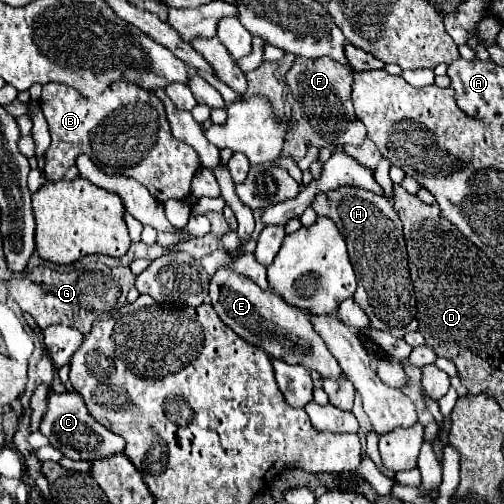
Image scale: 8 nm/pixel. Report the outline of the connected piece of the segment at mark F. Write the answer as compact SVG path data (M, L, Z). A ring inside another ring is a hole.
M296 58L286 74L286 82L296 102L300 104L302 116L326 142L330 142L332 146L346 146L346 144L360 146L364 142L366 128L354 114L354 106L350 100L352 74L348 68L330 58L318 58L318 60Z

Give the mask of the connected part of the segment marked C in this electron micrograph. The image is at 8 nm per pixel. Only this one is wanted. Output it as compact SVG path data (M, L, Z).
M50 392L48 394L48 408L40 422L40 432L50 440L50 444L56 450L60 450L66 458L72 458L72 460L92 462L96 458L110 458L114 454L122 454L126 448L126 442L118 434L110 432L106 426L98 424L94 416L90 416L78 392L64 392L64 394Z

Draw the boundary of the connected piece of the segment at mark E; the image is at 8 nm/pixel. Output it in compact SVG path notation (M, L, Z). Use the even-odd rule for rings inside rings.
M222 266L210 278L210 300L216 314L228 328L256 348L262 348L270 358L286 364L300 364L308 370L320 372L324 378L338 378L342 374L336 358L314 332L310 318L300 308L286 304L272 288L262 290L252 280L246 280L246 276L238 276L232 268Z

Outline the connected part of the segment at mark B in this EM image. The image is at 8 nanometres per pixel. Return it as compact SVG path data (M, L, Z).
M118 82L110 84L100 96L86 98L82 96L76 88L70 88L66 84L44 84L42 88L42 98L40 98L40 108L46 116L52 144L46 150L46 168L44 176L48 180L74 180L80 176L76 167L76 158L78 154L88 154L94 164L98 164L106 174L124 174L140 184L144 184L150 194L158 202L166 202L170 198L184 200L190 194L190 182L194 174L202 168L202 162L198 160L198 154L194 148L190 148L186 142L176 140L170 134L170 126L166 120L166 112L162 102L154 96L154 92L146 92L134 84Z

